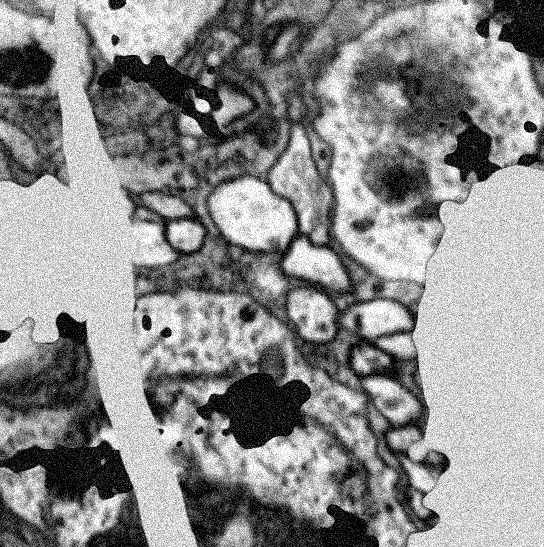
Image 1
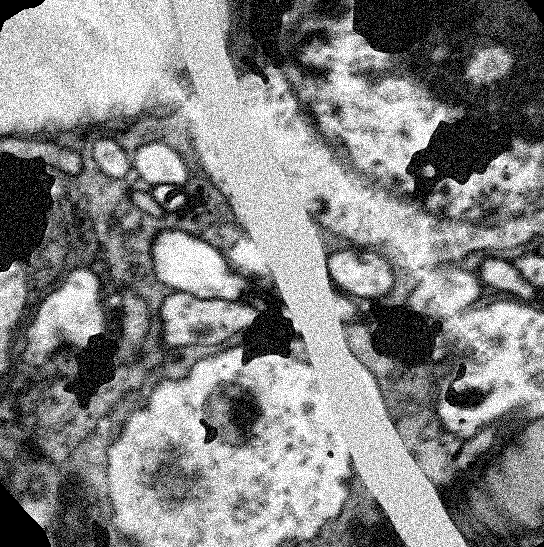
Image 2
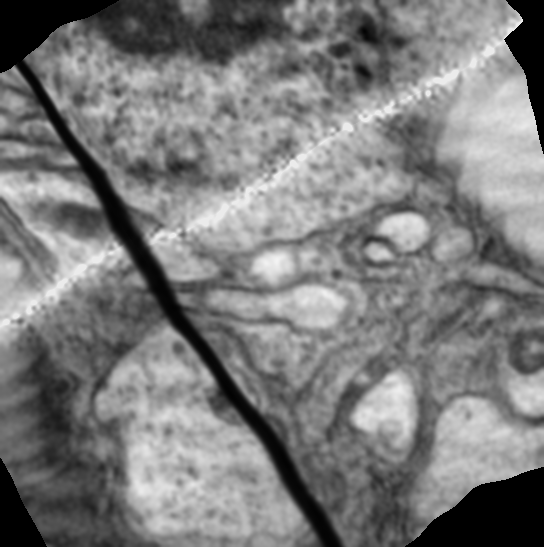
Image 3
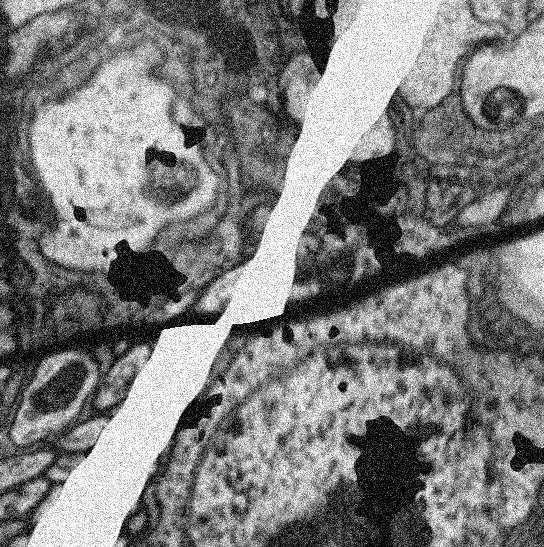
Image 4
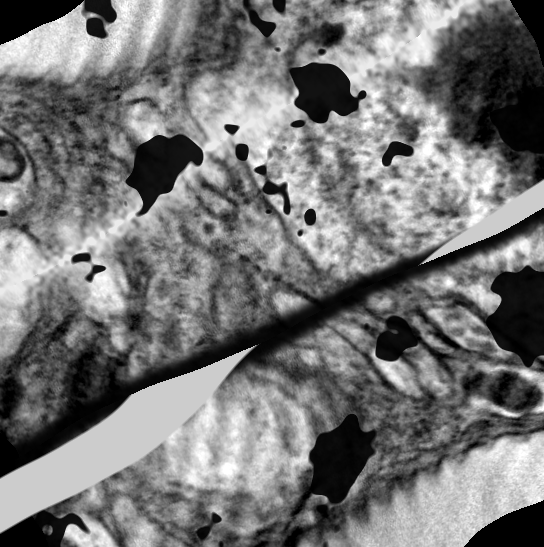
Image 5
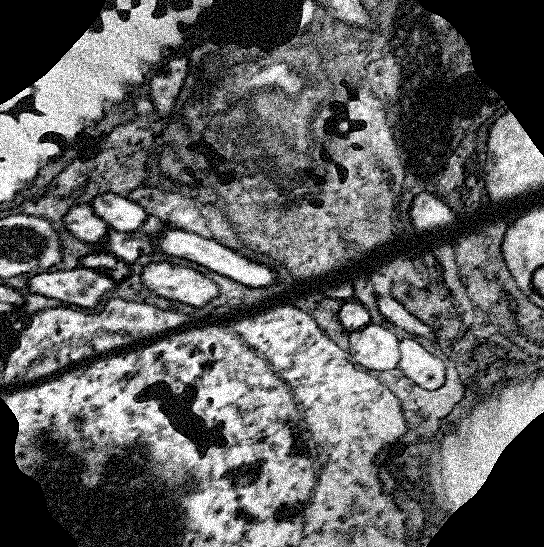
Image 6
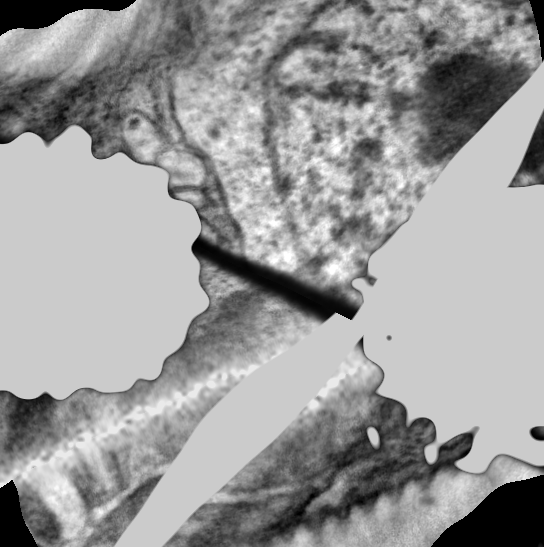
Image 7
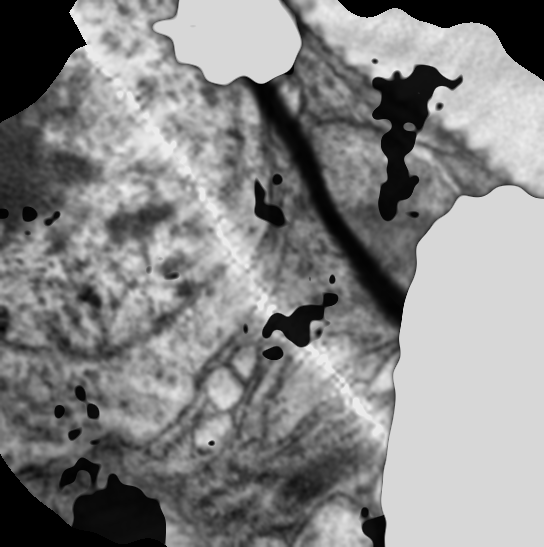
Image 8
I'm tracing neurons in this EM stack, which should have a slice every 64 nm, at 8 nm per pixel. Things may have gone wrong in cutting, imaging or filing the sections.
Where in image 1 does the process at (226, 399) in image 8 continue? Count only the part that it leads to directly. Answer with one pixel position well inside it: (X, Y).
(140, 242)

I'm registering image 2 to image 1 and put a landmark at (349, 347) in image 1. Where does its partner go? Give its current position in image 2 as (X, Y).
(400, 289)

